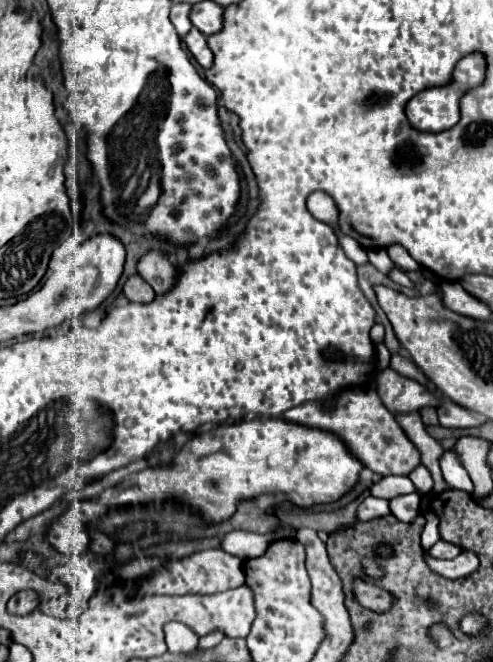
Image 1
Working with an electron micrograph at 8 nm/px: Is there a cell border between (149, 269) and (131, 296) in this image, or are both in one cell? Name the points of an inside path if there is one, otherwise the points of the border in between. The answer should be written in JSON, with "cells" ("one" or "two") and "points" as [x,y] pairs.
{"cells":"two","points":[[137,273],[140,273],[140,276],[152,287],[152,290],[154,290],[154,292],[157,295]]}

